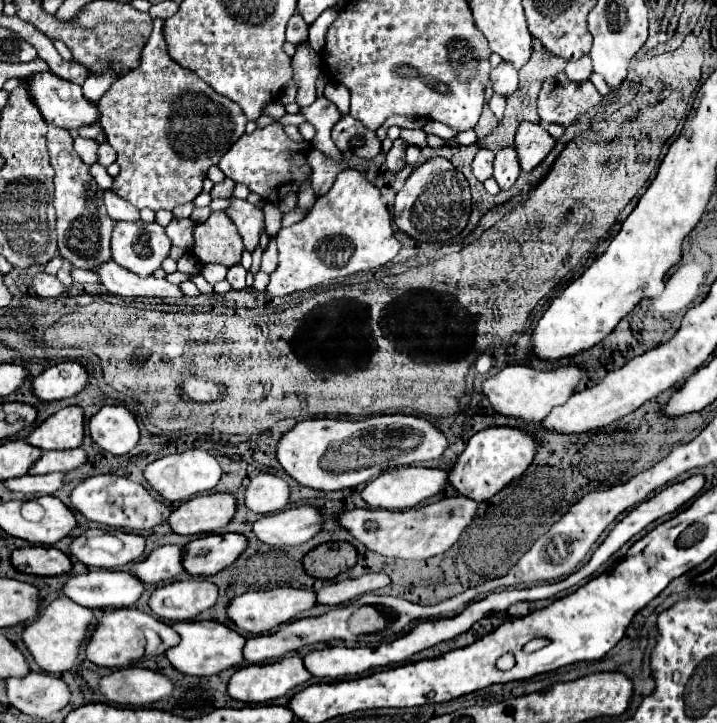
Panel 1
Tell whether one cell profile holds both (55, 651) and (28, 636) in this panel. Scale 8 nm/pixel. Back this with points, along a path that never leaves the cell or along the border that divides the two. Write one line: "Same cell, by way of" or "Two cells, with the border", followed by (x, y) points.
Same cell, by way of (42, 640)

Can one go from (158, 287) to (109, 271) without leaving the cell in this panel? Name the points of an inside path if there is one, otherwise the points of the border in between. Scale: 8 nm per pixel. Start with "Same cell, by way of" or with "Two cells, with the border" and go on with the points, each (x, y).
Same cell, by way of (134, 287)

